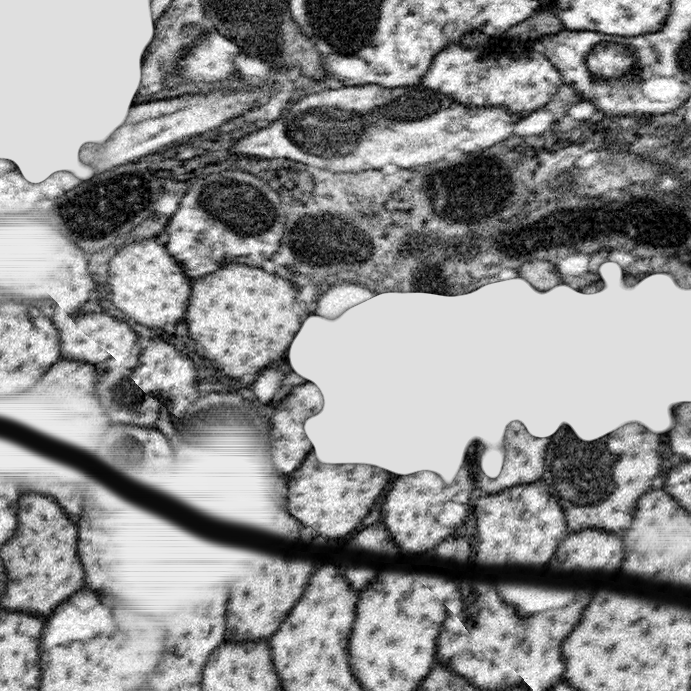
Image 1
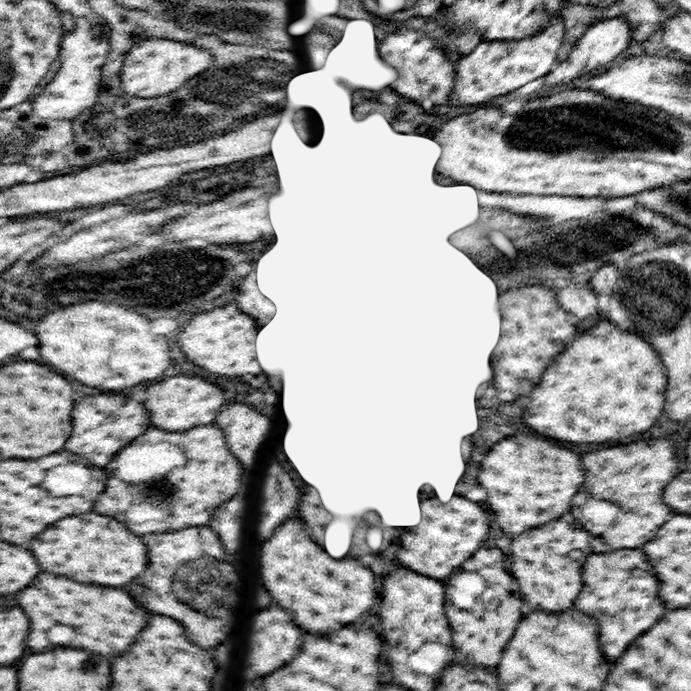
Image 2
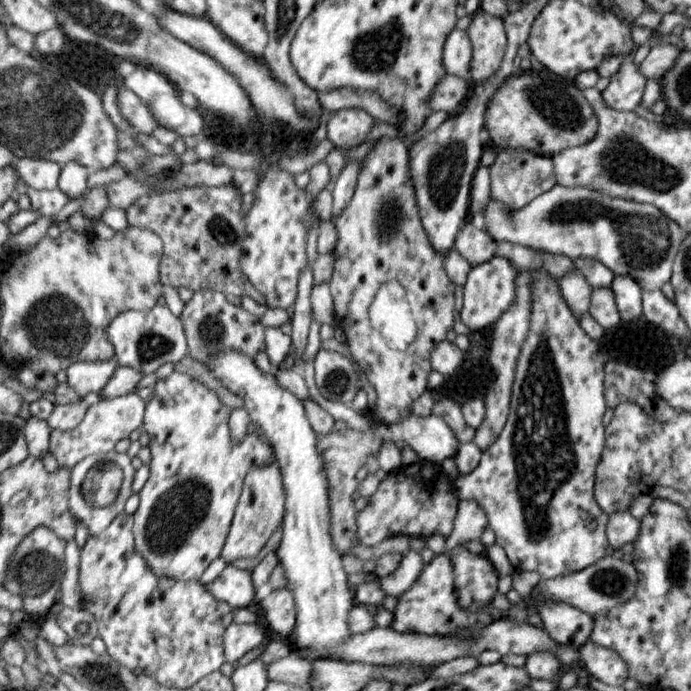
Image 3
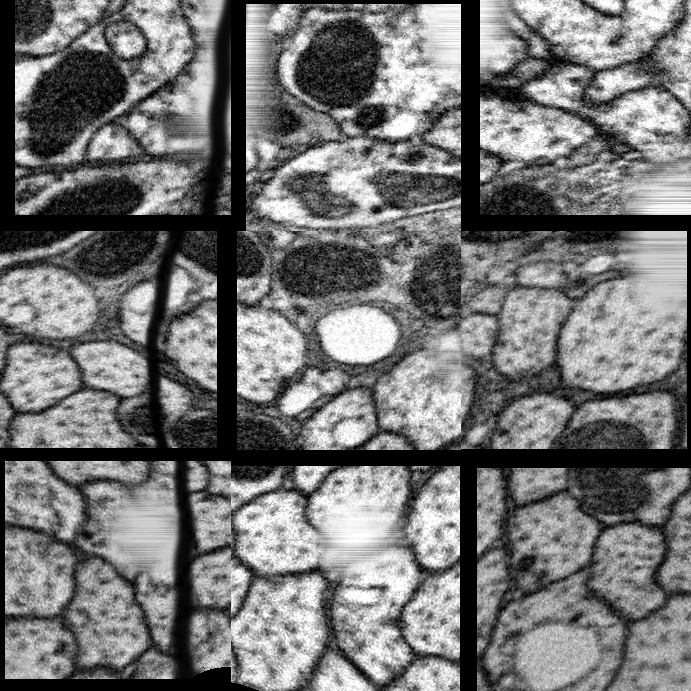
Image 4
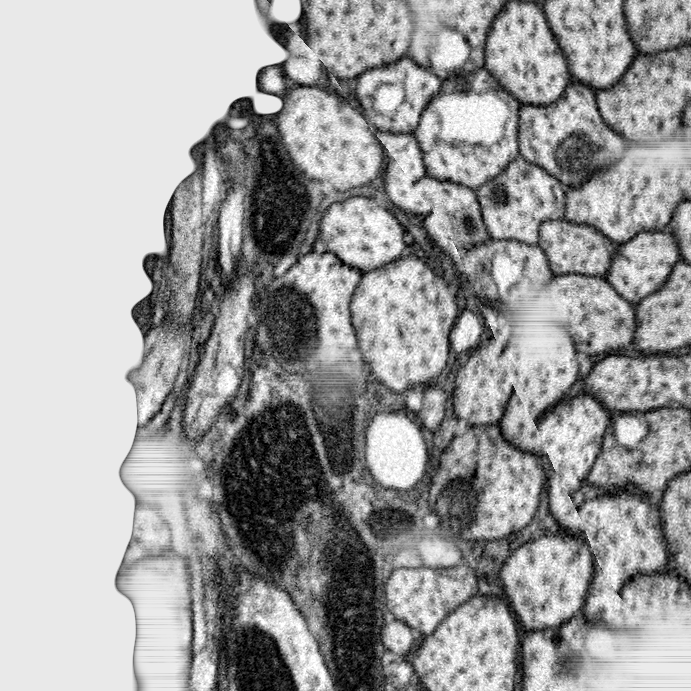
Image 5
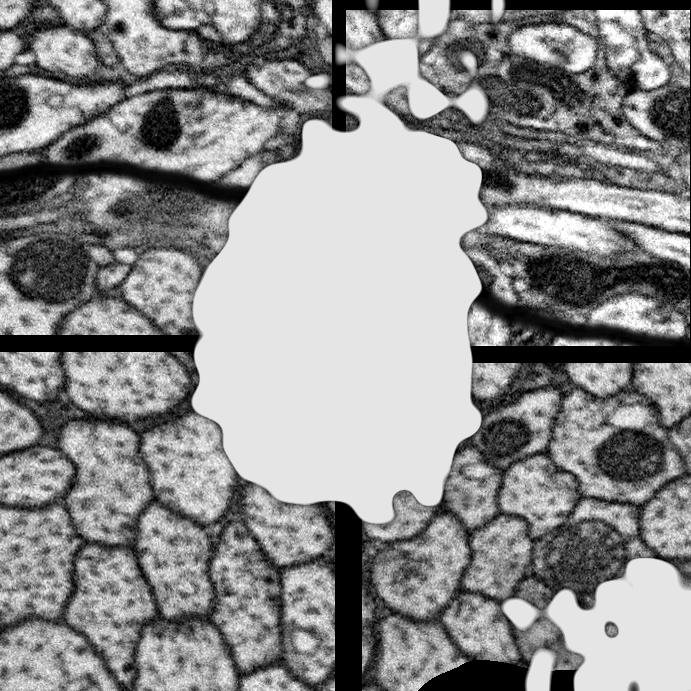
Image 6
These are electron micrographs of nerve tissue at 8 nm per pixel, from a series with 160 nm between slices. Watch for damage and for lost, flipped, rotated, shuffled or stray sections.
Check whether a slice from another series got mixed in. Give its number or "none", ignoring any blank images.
3

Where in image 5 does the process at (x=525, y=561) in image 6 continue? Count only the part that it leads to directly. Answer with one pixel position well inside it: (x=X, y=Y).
(x=570, y=248)

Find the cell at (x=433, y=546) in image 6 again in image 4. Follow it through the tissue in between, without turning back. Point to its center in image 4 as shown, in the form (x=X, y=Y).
(x=273, y=541)

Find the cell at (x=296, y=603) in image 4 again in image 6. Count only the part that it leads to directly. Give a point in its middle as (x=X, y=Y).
(x=417, y=661)

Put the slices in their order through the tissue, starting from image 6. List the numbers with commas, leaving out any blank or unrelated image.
6, 2, 5, 1, 4

